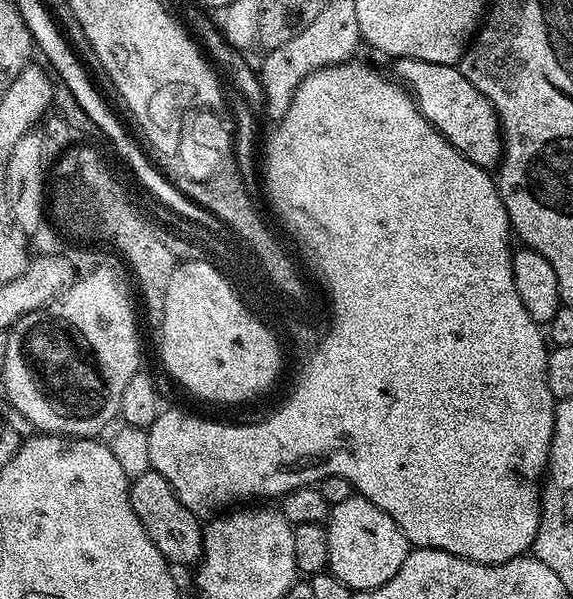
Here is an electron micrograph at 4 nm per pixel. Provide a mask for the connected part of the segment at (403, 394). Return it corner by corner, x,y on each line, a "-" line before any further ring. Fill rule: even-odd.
350,58
340,64
331,64
326,68
319,68
316,72
309,74
300,85
297,86
293,94
288,113
283,120
274,125
275,133
267,140
267,149
261,152
261,184
267,187
267,196
271,199
271,204
275,207
274,211
284,215
285,218
295,220
298,228
303,228
303,233
307,235
307,240
311,240
314,252
319,252
319,257
323,260
323,268
328,267
327,276
331,286
335,288
335,332
330,331
319,340
319,349
311,356
311,361
307,364
307,369
303,372
303,377
299,380
299,385
291,392
291,397
272,414
268,420
263,420
260,424
214,424
211,420
202,420
199,416
190,416
187,412
167,412
160,411
151,427
146,429
149,438
149,462
154,472
161,474
165,482
175,492
175,496
182,502
190,512
203,518
208,514
218,513
220,510
227,510
236,502
259,502
262,496
276,496
282,498
288,496
293,490
318,485
320,480
336,476
345,478
353,487
358,495
364,496
369,502
373,502
405,534
405,538
416,548
436,548
445,550
454,556
460,556
473,562
482,564
500,564
509,562
513,558
524,555
534,545
535,535
539,529
539,514
541,511
541,477
547,472
547,462
551,458
551,439
553,438
553,426
555,425
555,405
557,403
554,394
547,385
547,354
549,351
548,341
545,339
545,332
540,325
525,310
525,302
521,302
521,294
517,294
517,286
513,282
513,233
511,223
507,217
505,206
501,202
501,194
496,177
486,168
478,168
469,158
465,158
457,149
452,146
440,134
431,123
423,117
421,110
415,105
415,97
396,82
390,75
382,76
375,68
370,68
367,64
362,64
358,58

